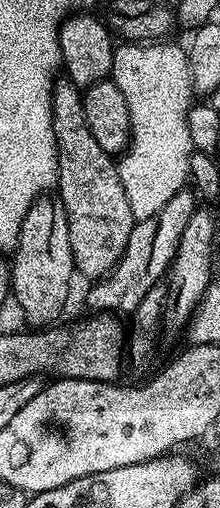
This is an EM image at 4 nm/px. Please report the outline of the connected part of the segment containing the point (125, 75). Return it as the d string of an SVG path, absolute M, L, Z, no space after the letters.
M129 42L113 54L111 78L119 90L123 90L131 114L129 146L116 161L117 173L119 182L123 182L127 202L131 202L134 221L159 214L175 194L183 191L189 179L191 154L195 151L191 130L187 130L189 109L195 100L189 53L182 45L180 48L169 43Z

